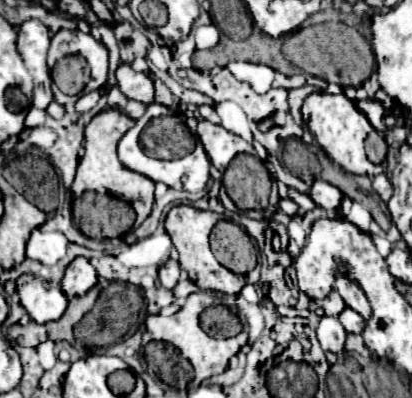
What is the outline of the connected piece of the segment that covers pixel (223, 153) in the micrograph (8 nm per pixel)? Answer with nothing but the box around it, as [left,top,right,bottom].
[197,121,257,173]

